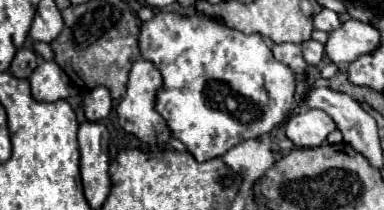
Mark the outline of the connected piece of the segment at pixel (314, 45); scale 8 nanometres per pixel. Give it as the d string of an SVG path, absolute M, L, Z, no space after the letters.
M314 39L304 41L300 47L302 47L306 63L310 63L310 65L316 65L324 57L324 45L318 43L318 41L314 41Z

